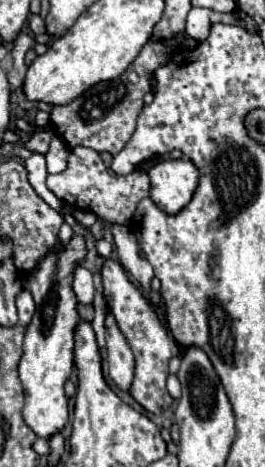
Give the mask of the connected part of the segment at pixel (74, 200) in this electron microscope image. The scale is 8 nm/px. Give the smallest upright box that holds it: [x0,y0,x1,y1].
[48,147,150,225]

